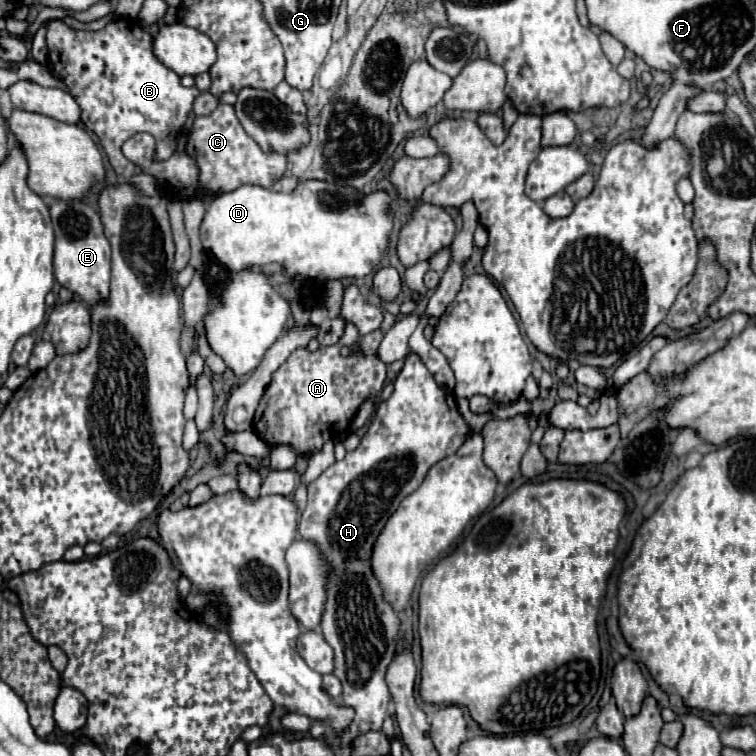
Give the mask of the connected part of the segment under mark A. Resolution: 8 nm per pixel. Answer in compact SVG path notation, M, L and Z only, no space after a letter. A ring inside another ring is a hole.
M349 322L345 326L345 334L339 338L337 344L319 348L317 352L309 352L307 348L297 348L287 358L287 362L279 366L279 370L273 374L271 384L263 392L263 398L255 412L255 424L253 424L255 432L271 446L289 444L299 454L307 454L307 456L321 450L321 446L325 442L339 438L339 434L343 436L349 430L349 424L351 424L355 412L367 400L367 396L375 396L377 392L381 392L381 388L385 384L387 370L385 370L385 364L377 358L377 346L381 340L383 340L381 330L369 332L367 336L359 336L355 324ZM343 346L357 346L357 350L353 350L351 356L341 356Z

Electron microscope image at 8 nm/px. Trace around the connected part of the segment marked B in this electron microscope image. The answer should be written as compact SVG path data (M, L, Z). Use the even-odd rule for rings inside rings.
M55 18L55 20L49 20L49 26L47 26L47 48L49 48L49 64L55 72L55 76L69 88L71 96L77 100L77 104L85 112L85 126L99 136L99 142L101 142L103 150L107 152L113 170L119 176L129 180L131 176L141 172L121 152L123 142L127 138L131 138L133 134L149 132L151 136L155 136L157 160L167 160L175 152L177 138L191 112L193 100L201 92L195 86L183 88L181 78L157 60L157 56L153 54L153 36L147 34L135 20L115 18L105 28L97 30L97 32L89 32L89 30L73 30L63 20Z

